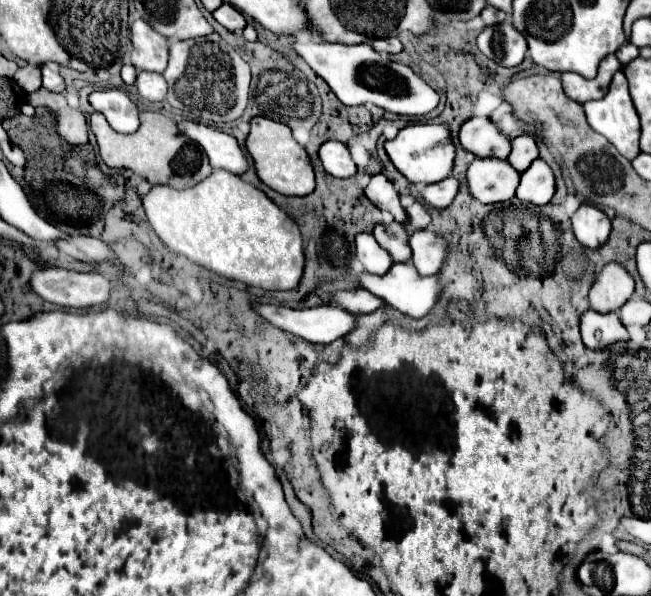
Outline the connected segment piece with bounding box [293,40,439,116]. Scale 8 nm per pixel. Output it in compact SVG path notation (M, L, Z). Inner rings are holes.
M297 40L293 50L329 84L335 96L345 106L359 106L359 104L375 104L395 114L405 116L423 116L435 110L439 94L409 66L397 64L391 60L381 58L371 46L367 44L327 44L327 42L313 42L313 40Z

